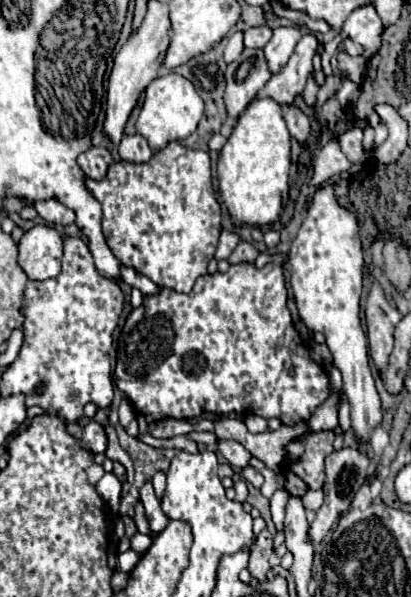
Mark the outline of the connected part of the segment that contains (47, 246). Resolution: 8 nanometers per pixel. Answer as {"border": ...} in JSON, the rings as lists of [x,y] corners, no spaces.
{"border":[[[35,225],[19,241],[17,263],[29,279],[45,281],[61,271],[63,237],[47,225]]]}

